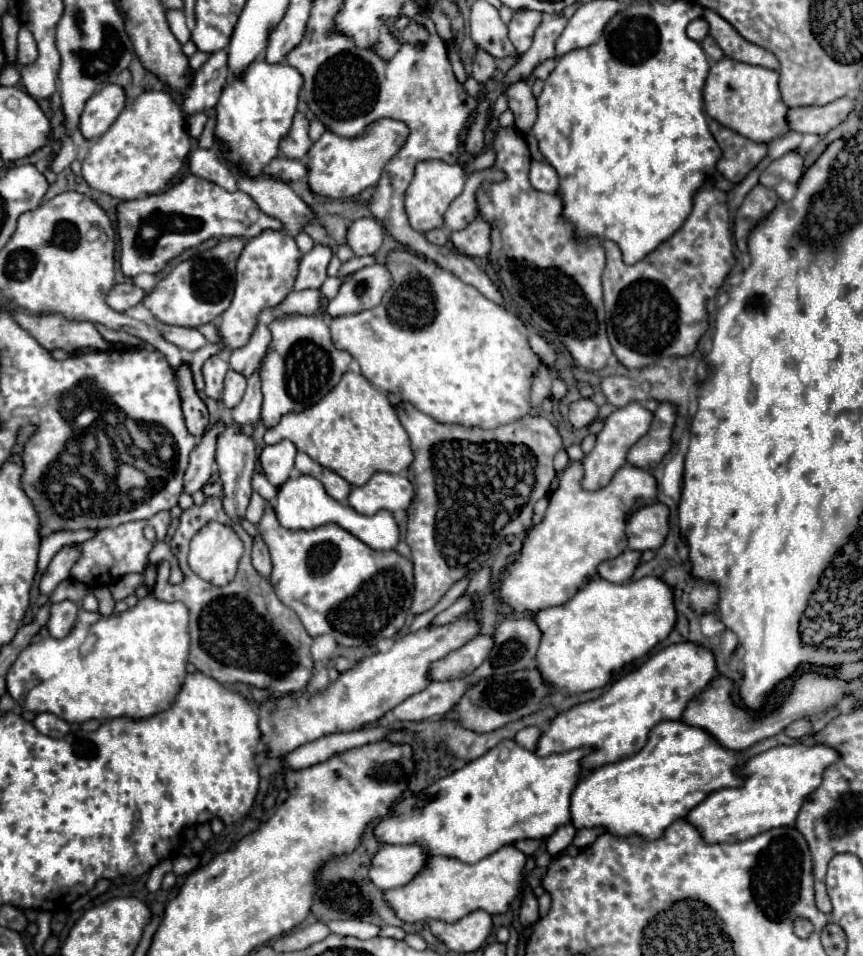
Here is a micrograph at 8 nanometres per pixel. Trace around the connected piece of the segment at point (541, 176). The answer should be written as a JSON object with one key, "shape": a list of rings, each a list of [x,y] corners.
{"shape":[[[532,161],[532,167],[530,167],[530,183],[538,191],[558,193],[558,173],[548,163],[536,163],[536,161]]]}

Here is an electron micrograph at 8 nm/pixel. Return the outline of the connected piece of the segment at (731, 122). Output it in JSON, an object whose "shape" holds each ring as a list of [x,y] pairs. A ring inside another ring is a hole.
{"shape":[[[728,57],[714,63],[704,87],[704,105],[712,119],[756,143],[770,143],[774,137],[788,131],[788,123],[784,123],[788,107],[780,97],[778,71],[766,67],[740,63]]]}

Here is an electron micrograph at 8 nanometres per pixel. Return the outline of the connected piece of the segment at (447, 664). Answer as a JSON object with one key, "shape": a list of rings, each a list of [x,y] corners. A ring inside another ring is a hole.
{"shape":[[[478,635],[476,639],[468,641],[464,647],[450,653],[448,657],[436,661],[430,667],[430,677],[434,681],[440,681],[440,679],[454,679],[460,675],[468,675],[468,671],[474,671],[476,667],[480,667],[480,663],[484,663],[492,647],[494,647],[492,635]]]}

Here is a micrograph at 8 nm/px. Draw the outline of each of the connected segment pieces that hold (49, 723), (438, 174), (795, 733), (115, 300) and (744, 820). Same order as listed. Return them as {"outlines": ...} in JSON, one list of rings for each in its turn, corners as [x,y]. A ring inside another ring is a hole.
{"outlines":[[[[46,711],[38,713],[32,723],[40,733],[44,733],[48,737],[64,737],[70,731],[70,725],[64,719],[60,719],[58,715],[46,713]]],[[[418,163],[416,175],[406,191],[406,215],[410,225],[416,231],[430,231],[430,229],[442,229],[444,227],[444,213],[450,207],[450,203],[462,193],[466,173],[460,163],[448,165],[448,163]]],[[[798,719],[798,721],[790,723],[790,725],[784,729],[784,733],[786,733],[788,737],[792,737],[792,739],[800,739],[800,737],[808,735],[810,731],[812,731],[812,725],[810,725],[808,719]]],[[[116,283],[116,285],[108,291],[108,295],[106,295],[106,303],[108,303],[108,307],[112,307],[114,311],[120,311],[120,313],[122,313],[122,311],[128,311],[130,307],[142,303],[144,295],[146,295],[146,293],[144,293],[140,287],[132,285],[132,283]]],[[[794,743],[794,745],[778,745],[776,749],[768,749],[744,763],[744,767],[738,767],[740,775],[744,777],[744,785],[736,789],[720,789],[708,795],[698,807],[694,807],[688,813],[688,821],[700,831],[706,843],[736,843],[750,839],[758,833],[764,833],[772,827],[784,827],[792,825],[798,817],[798,811],[804,803],[804,799],[822,783],[824,769],[834,765],[840,759],[840,753],[828,745],[816,743],[816,745],[804,745],[804,743]]]]}

